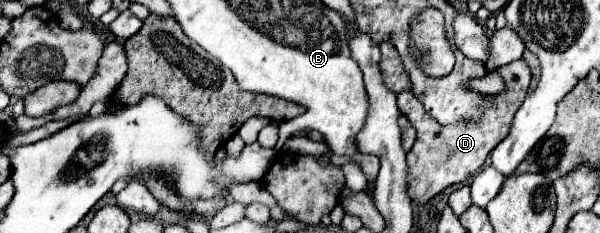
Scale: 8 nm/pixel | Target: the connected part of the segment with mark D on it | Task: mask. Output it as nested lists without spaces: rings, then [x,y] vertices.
[[[515,60],[507,66],[501,66],[499,76],[505,82],[505,92],[491,96],[491,102],[483,108],[483,114],[477,120],[459,120],[455,124],[441,126],[426,112],[422,103],[415,107],[415,96],[410,91],[403,91],[397,95],[400,111],[407,116],[411,126],[417,130],[417,140],[407,152],[407,192],[411,202],[423,206],[427,200],[437,196],[451,184],[463,182],[467,176],[473,176],[491,154],[491,150],[509,134],[511,122],[519,106],[523,104],[529,84],[531,84],[531,68],[525,60]]]

